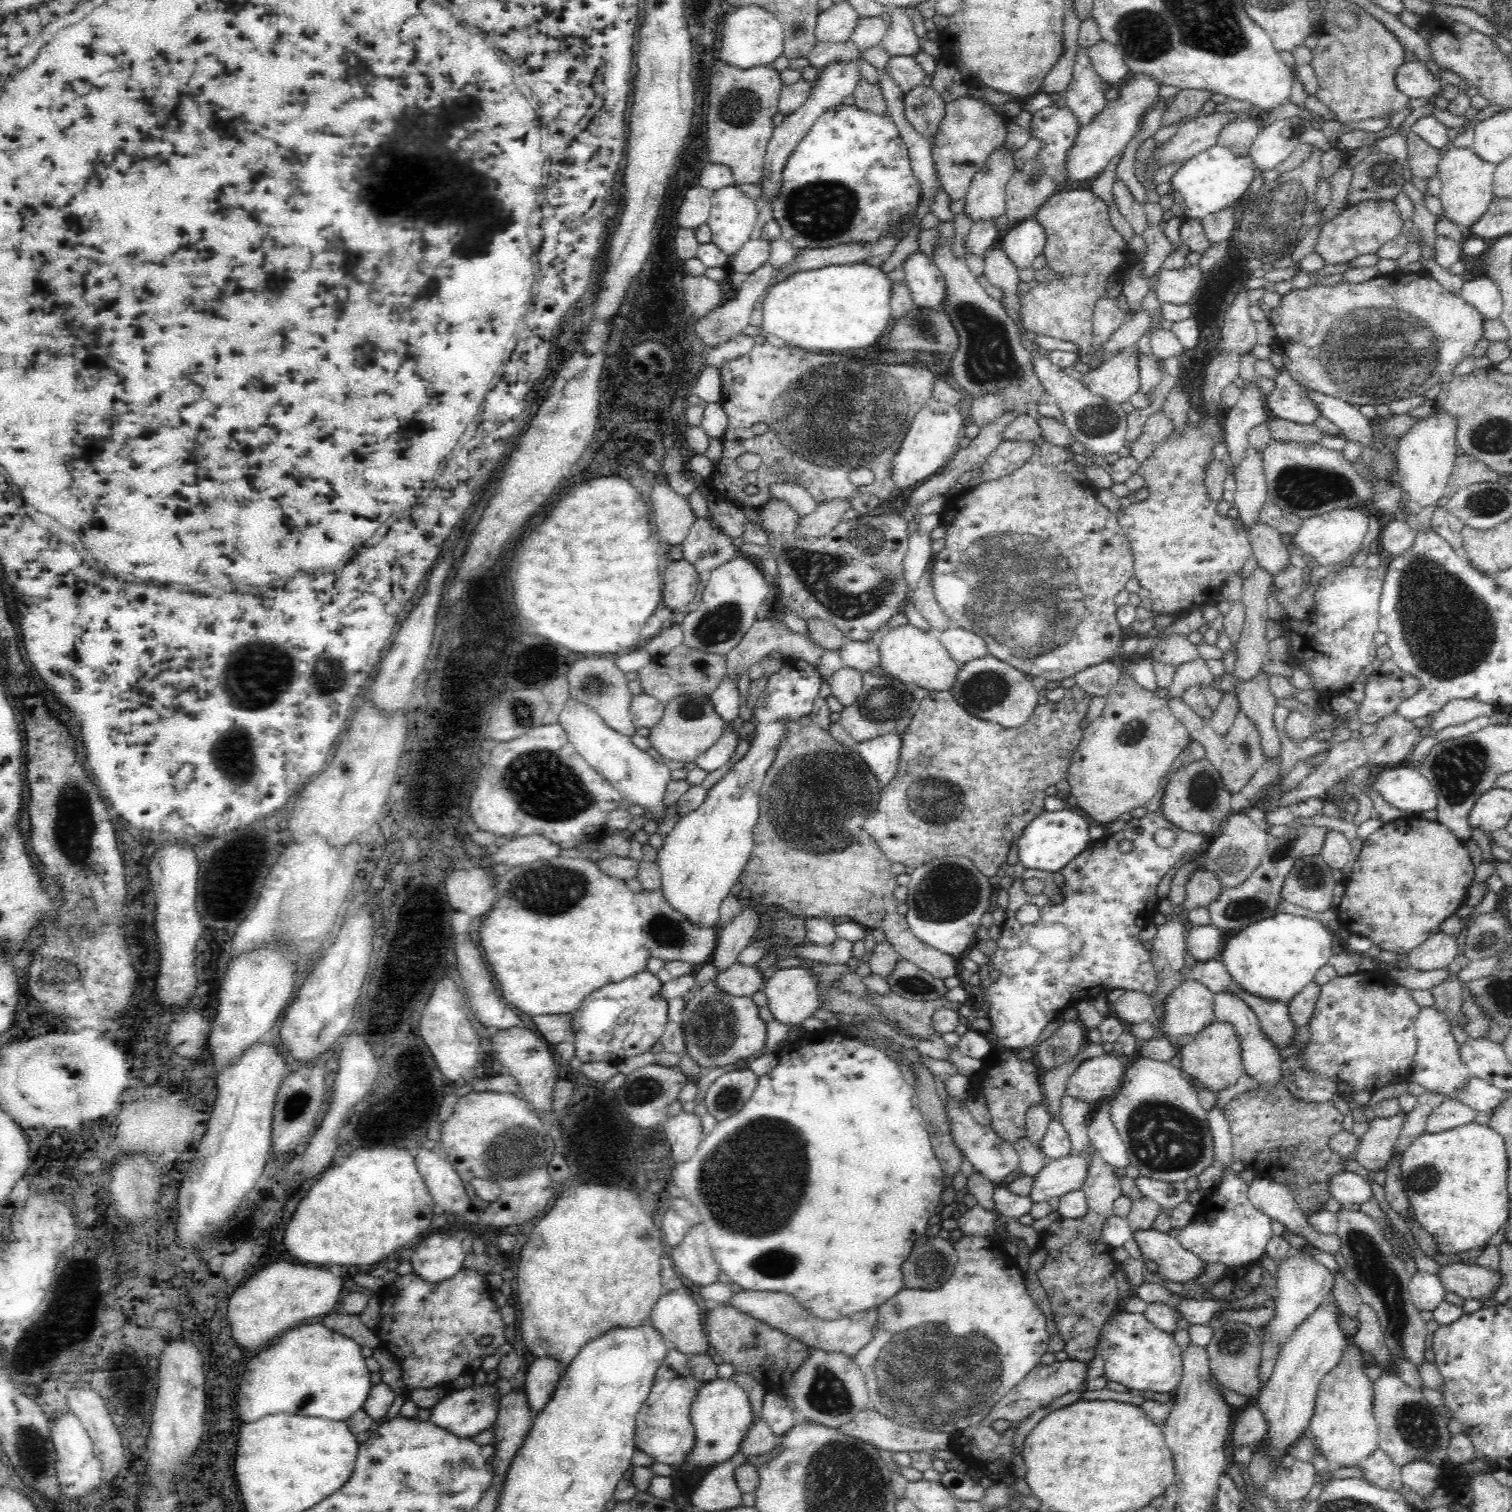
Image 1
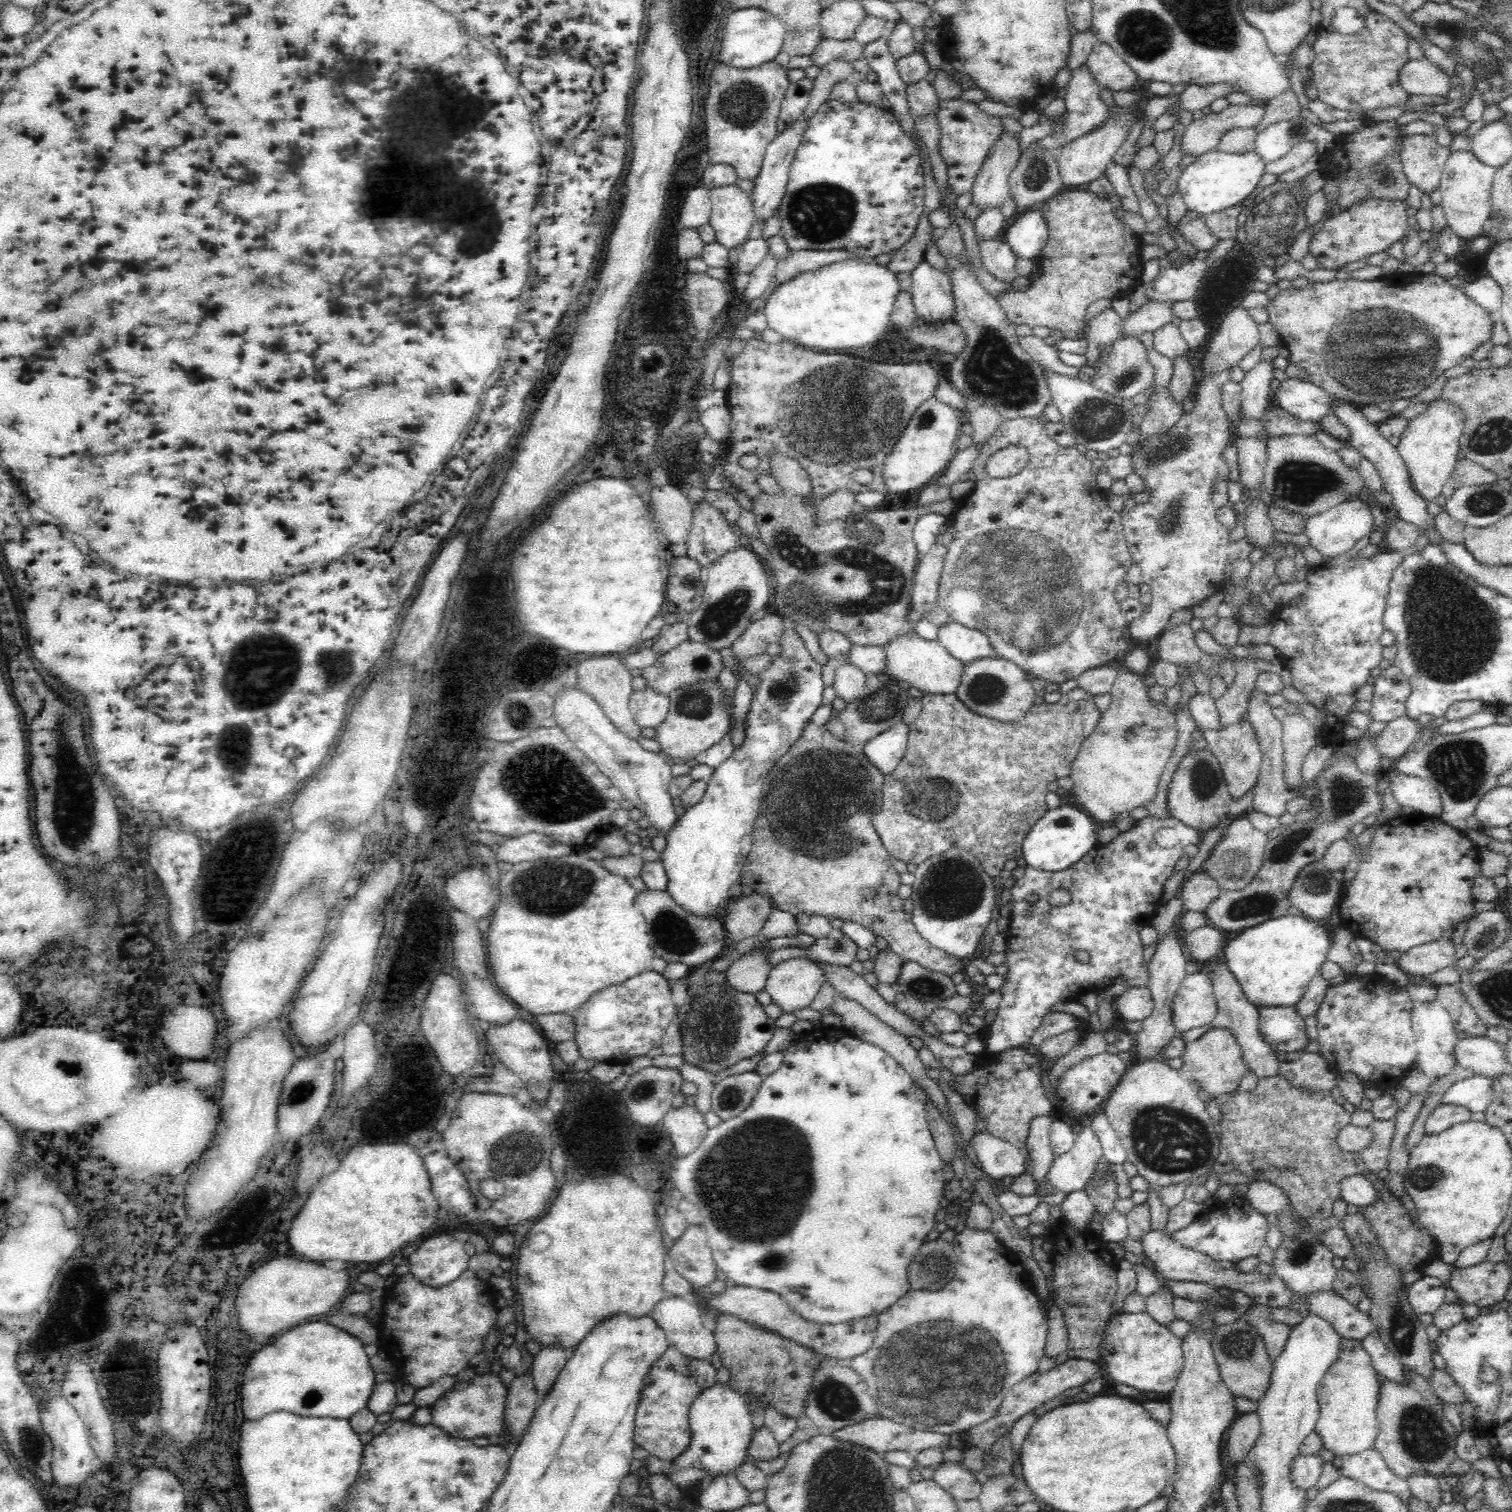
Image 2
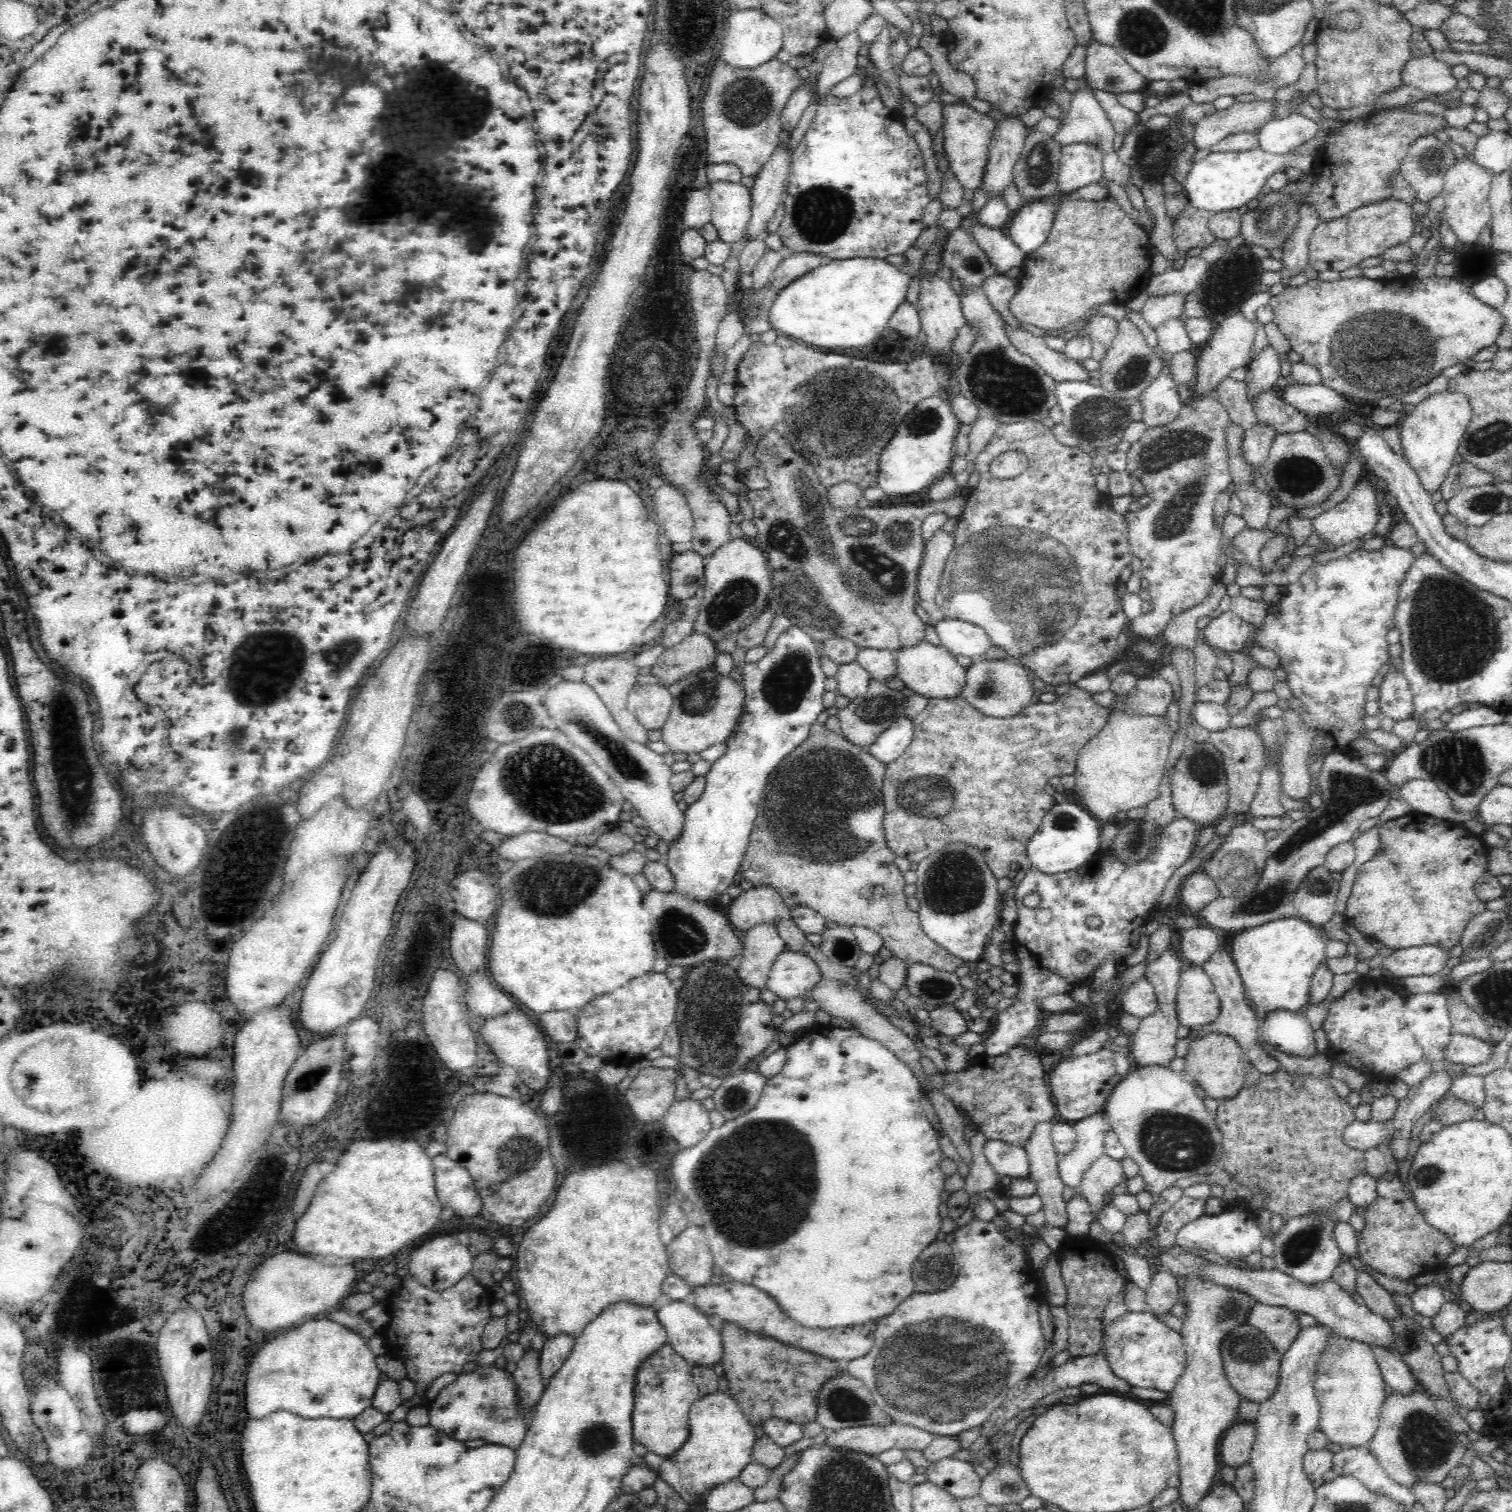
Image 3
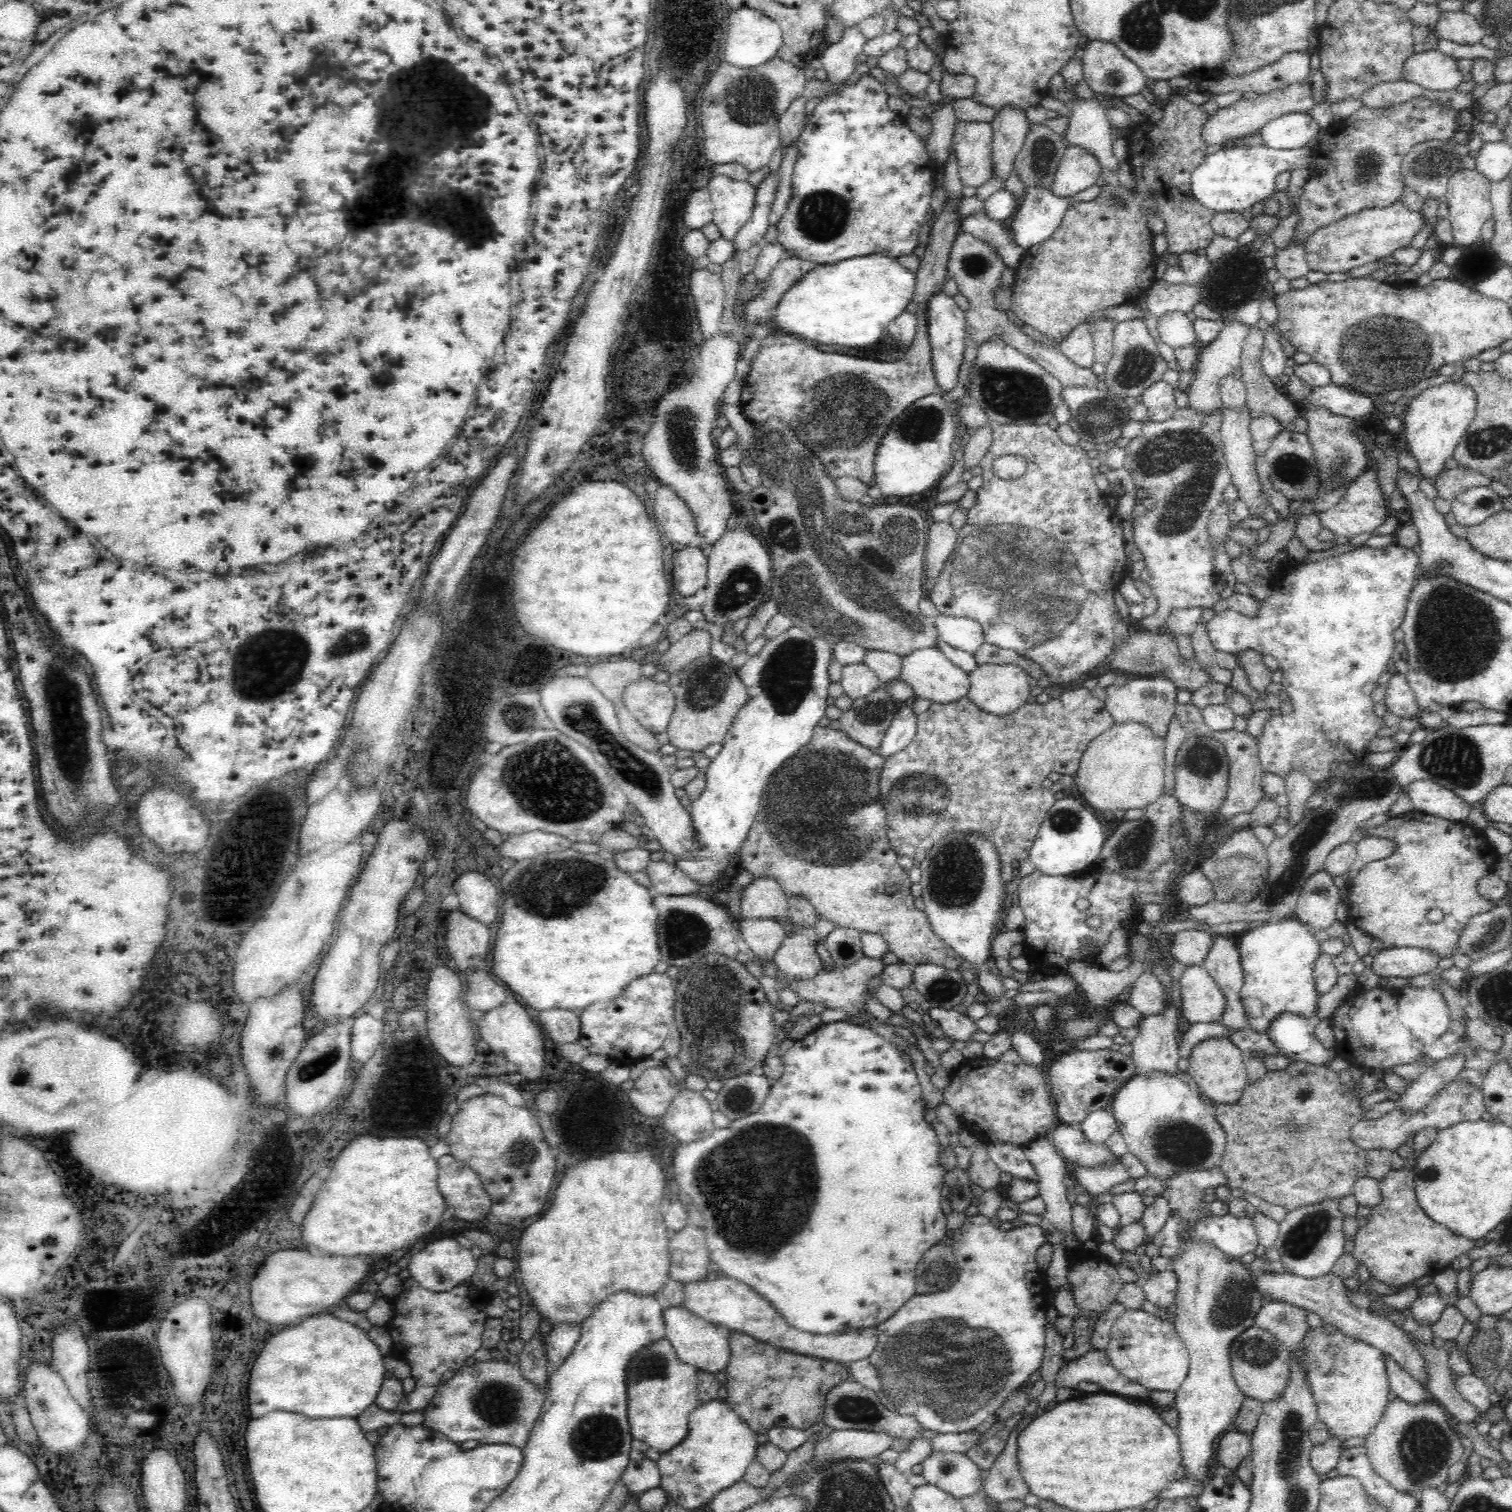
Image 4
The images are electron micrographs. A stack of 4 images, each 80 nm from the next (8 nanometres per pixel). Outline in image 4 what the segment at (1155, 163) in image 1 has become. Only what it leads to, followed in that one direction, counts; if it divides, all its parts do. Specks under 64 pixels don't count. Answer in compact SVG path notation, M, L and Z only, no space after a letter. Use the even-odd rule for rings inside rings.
M1318 69L1310 71L1301 83L1294 83L1284 88L1270 91L1266 96L1258 96L1254 100L1240 99L1228 108L1220 108L1216 114L1202 124L1200 135L1206 146L1220 144L1232 138L1240 138L1258 131L1267 123L1280 116L1291 113L1310 113L1317 103L1325 103L1326 79Z

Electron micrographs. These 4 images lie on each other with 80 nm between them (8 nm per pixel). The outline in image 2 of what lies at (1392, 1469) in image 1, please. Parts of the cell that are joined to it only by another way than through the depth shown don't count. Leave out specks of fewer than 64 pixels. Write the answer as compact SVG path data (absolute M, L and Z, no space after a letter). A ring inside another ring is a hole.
M1370 1449L1359 1452L1355 1455L1339 1456L1334 1458L1332 1463L1334 1464L1334 1467L1340 1471L1341 1476L1361 1481L1372 1490L1391 1492L1392 1494L1399 1496L1404 1501L1407 1501L1411 1496L1410 1487L1406 1480L1402 1479L1402 1477L1392 1472L1392 1469L1388 1468L1386 1460L1384 1460L1384 1457L1377 1450Z

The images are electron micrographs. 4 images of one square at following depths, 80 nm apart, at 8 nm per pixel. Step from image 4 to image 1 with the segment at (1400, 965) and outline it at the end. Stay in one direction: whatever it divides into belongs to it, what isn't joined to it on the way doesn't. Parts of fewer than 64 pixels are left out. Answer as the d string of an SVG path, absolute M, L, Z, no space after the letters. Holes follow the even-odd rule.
M1434 934L1420 944L1420 947L1408 953L1408 964L1405 967L1420 971L1447 968L1460 955L1458 947L1456 936Z

